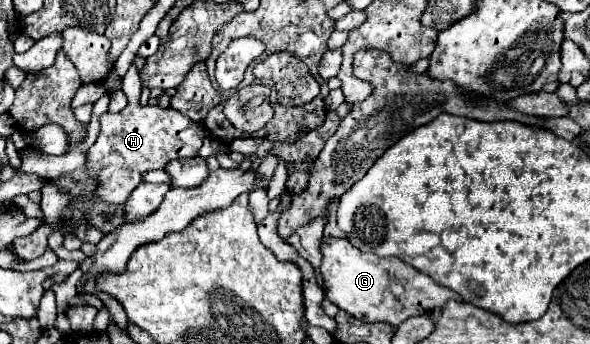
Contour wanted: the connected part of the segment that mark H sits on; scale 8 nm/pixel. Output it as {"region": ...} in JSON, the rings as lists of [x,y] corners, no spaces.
{"region":[[[135,63],[123,77],[123,93],[129,103],[119,113],[103,113],[99,117],[101,131],[95,145],[87,153],[87,167],[93,177],[99,179],[97,199],[113,203],[125,203],[127,195],[143,183],[143,175],[149,169],[165,169],[165,165],[173,159],[195,157],[207,137],[203,125],[187,119],[187,115],[175,109],[163,109],[159,105],[141,105],[141,79]]]}

